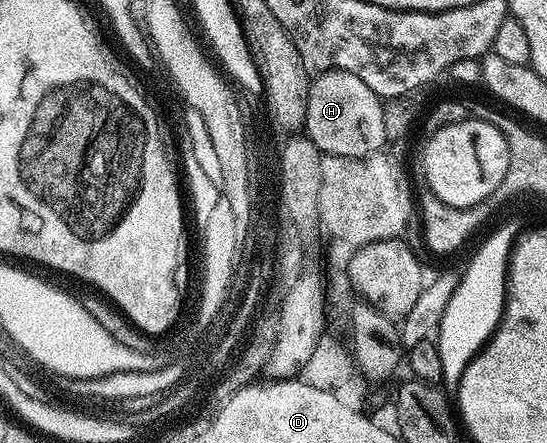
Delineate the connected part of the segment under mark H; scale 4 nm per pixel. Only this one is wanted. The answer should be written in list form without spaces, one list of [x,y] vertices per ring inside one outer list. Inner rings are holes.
[[[320,72],[311,79],[306,99],[305,135],[328,156],[373,156],[381,153],[388,141],[384,134],[383,101],[368,90],[356,74]]]

